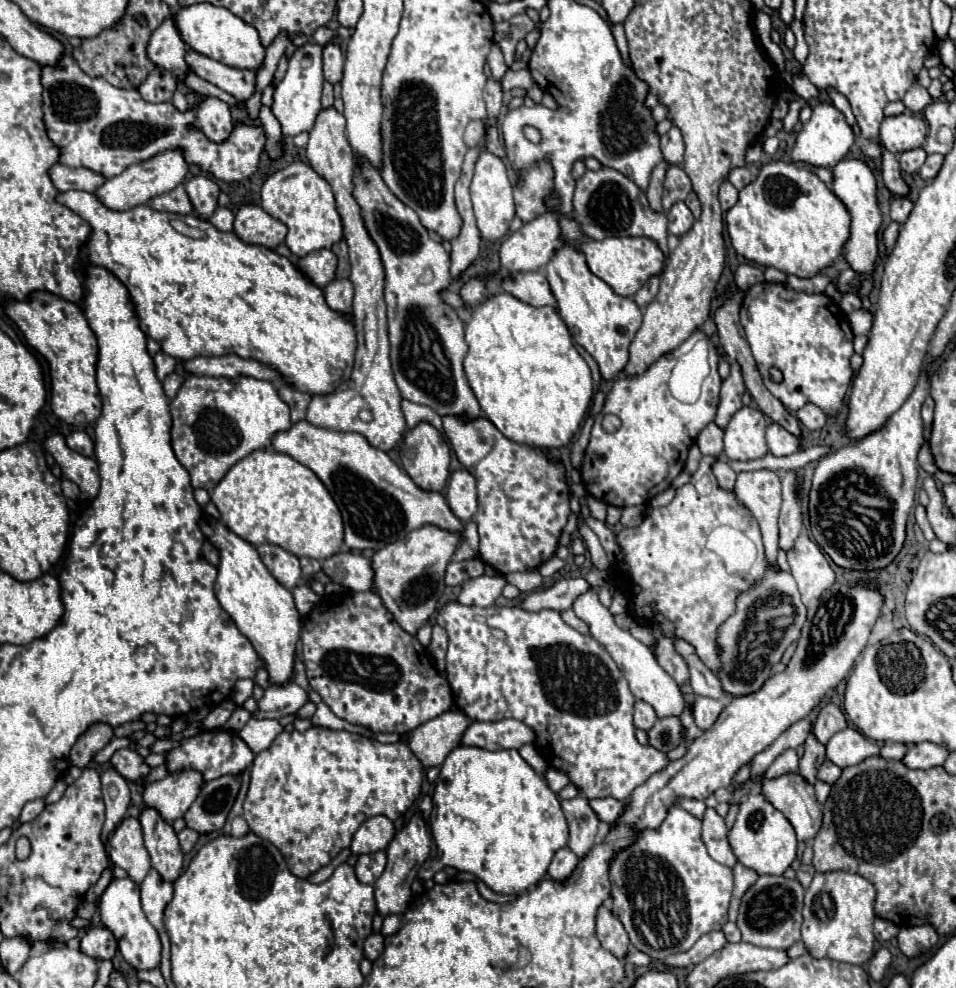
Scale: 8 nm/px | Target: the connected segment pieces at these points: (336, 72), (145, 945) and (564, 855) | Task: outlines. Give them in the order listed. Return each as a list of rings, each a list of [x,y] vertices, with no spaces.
[[[326,45],[324,47],[324,75],[326,81],[336,85],[342,81],[342,69],[344,69],[344,55],[338,45]]]
[[[114,879],[102,893],[98,911],[100,911],[100,921],[114,933],[118,941],[118,951],[122,953],[128,965],[132,965],[136,971],[156,969],[160,965],[162,943],[156,929],[148,923],[140,907],[140,889],[132,879]]]
[[[562,847],[556,851],[548,867],[548,875],[556,881],[564,881],[572,873],[572,869],[576,869],[576,865],[578,865],[578,857],[570,851],[570,847]]]

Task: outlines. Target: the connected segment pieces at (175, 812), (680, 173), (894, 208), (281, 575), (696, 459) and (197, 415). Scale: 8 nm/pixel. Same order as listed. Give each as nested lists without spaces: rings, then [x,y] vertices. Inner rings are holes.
[[[196,771],[172,773],[172,775],[164,777],[162,781],[154,781],[152,785],[146,787],[146,791],[144,791],[144,805],[150,807],[150,809],[156,809],[166,823],[174,823],[178,817],[182,817],[188,811],[188,807],[192,805],[192,801],[200,793],[200,787],[202,787],[200,773],[196,773]]]
[[[670,165],[664,181],[664,197],[662,197],[664,211],[668,213],[668,209],[674,203],[684,201],[690,191],[692,191],[692,183],[690,183],[690,177],[684,173],[684,169],[678,165]]]
[[[896,199],[890,205],[890,217],[896,223],[904,223],[908,219],[910,211],[912,211],[912,201],[910,199]]]
[[[258,545],[256,547],[268,571],[286,587],[294,589],[300,583],[300,563],[298,557],[288,553],[278,545]]]
[[[694,443],[694,445],[692,445],[692,449],[690,449],[690,455],[688,455],[688,461],[686,461],[686,465],[684,465],[684,471],[692,475],[692,473],[698,469],[698,463],[700,463],[700,459],[702,459],[702,453],[700,453],[698,445]]]
[[[188,375],[178,391],[178,395],[170,401],[170,413],[172,413],[172,447],[178,457],[178,461],[186,467],[192,479],[192,487],[200,487],[206,491],[212,491],[220,479],[228,473],[228,469],[258,449],[268,449],[272,443],[272,437],[278,431],[284,431],[292,425],[288,405],[280,401],[276,387],[270,381],[260,381],[254,377],[242,376],[236,379],[226,377],[198,377]]]

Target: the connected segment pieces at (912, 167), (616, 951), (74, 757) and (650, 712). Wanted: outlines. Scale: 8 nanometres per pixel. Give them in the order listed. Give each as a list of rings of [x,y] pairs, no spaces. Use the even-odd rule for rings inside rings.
[[[912,149],[912,151],[900,153],[900,169],[902,169],[902,173],[916,175],[918,169],[924,165],[924,161],[926,161],[924,149]]]
[[[602,905],[598,911],[598,919],[596,919],[596,935],[602,943],[604,949],[608,949],[614,957],[624,959],[628,955],[628,933],[624,931],[622,923],[610,913],[608,905]]]
[[[94,723],[74,743],[70,753],[70,763],[82,769],[88,767],[92,761],[92,755],[102,747],[106,747],[110,739],[112,739],[112,727],[106,723]]]
[[[636,701],[636,707],[634,707],[634,725],[636,725],[636,729],[648,731],[648,729],[652,729],[652,725],[654,725],[656,719],[658,717],[656,717],[654,709],[648,703]]]

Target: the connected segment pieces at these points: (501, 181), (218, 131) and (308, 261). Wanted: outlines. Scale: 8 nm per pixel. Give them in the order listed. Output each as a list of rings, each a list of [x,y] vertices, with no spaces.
[[[484,151],[480,159],[476,161],[472,185],[470,185],[472,205],[474,205],[474,217],[476,225],[480,229],[480,235],[484,241],[498,241],[506,235],[510,229],[510,223],[514,219],[514,197],[512,197],[512,183],[506,173],[506,165],[500,157]]]
[[[202,97],[196,107],[198,127],[208,135],[208,139],[216,143],[228,139],[228,133],[232,131],[230,107],[216,97]]]
[[[320,249],[320,251],[312,251],[310,255],[302,257],[298,261],[300,271],[310,277],[312,283],[316,283],[318,287],[324,287],[326,283],[330,283],[336,275],[336,255],[330,249]]]

